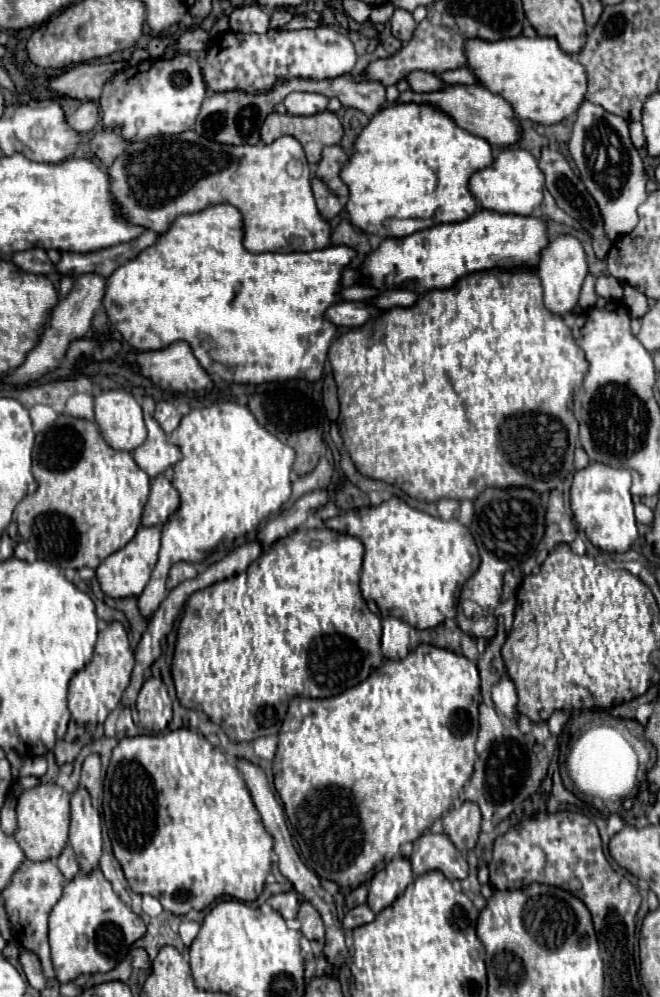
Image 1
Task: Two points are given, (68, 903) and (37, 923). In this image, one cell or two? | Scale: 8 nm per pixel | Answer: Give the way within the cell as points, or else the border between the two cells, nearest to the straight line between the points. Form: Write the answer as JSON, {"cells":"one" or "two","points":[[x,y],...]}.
{"cells":"two","points":[[55,980],[56,972],[51,958],[48,939],[48,921],[53,906],[57,904],[62,896],[66,881]]}

